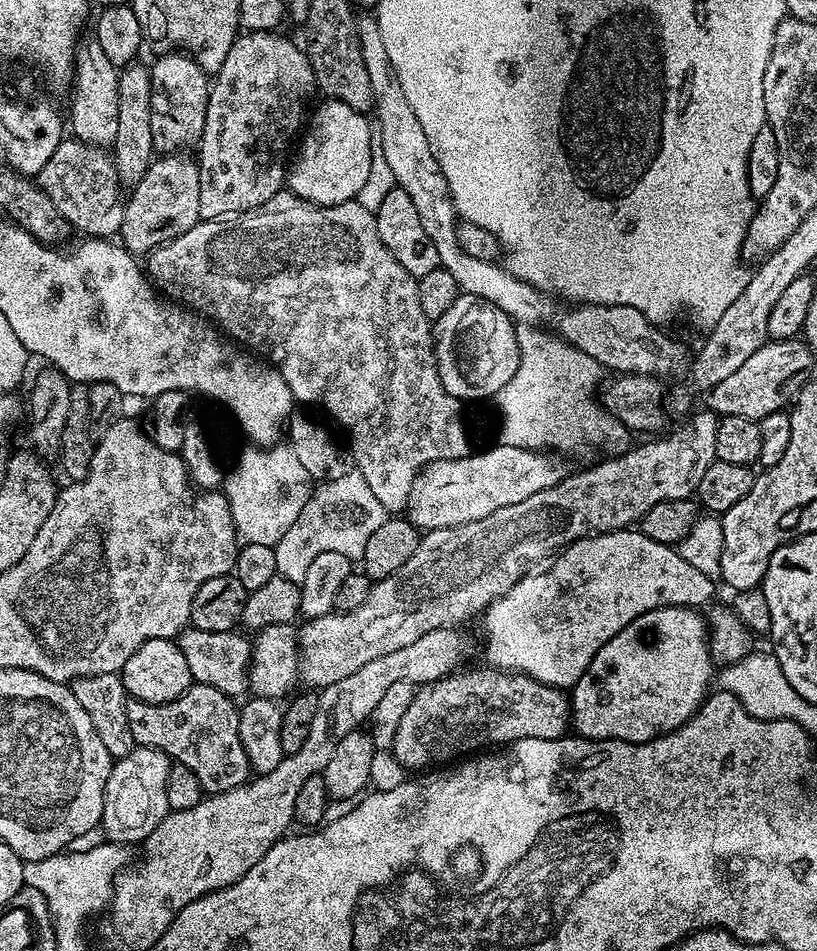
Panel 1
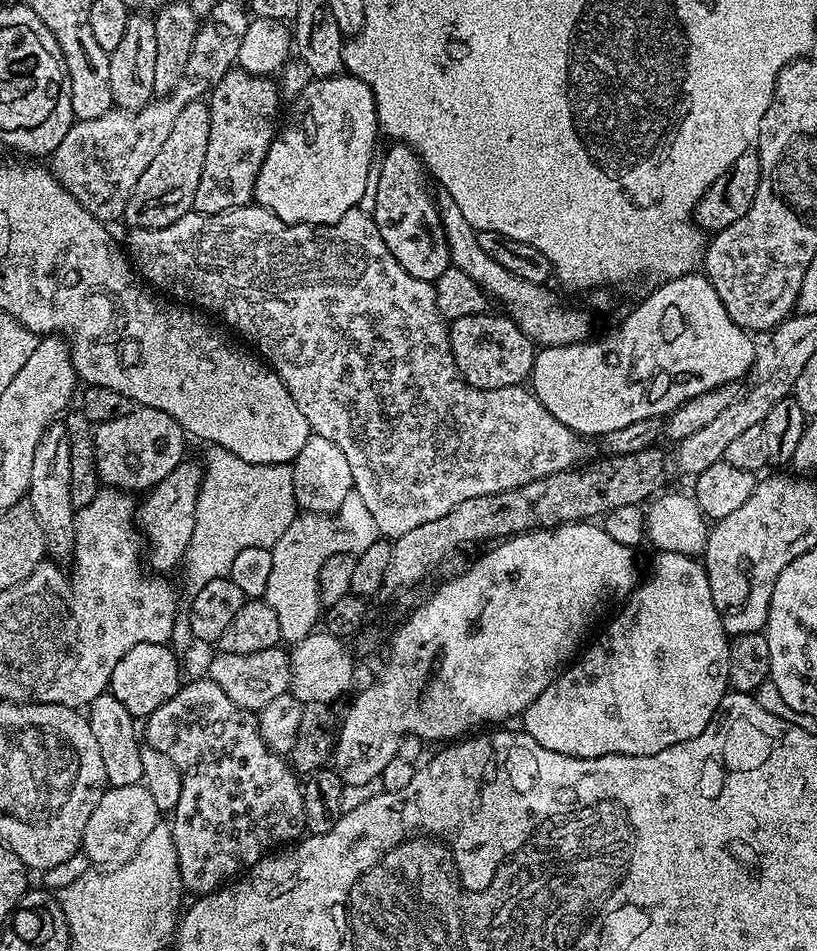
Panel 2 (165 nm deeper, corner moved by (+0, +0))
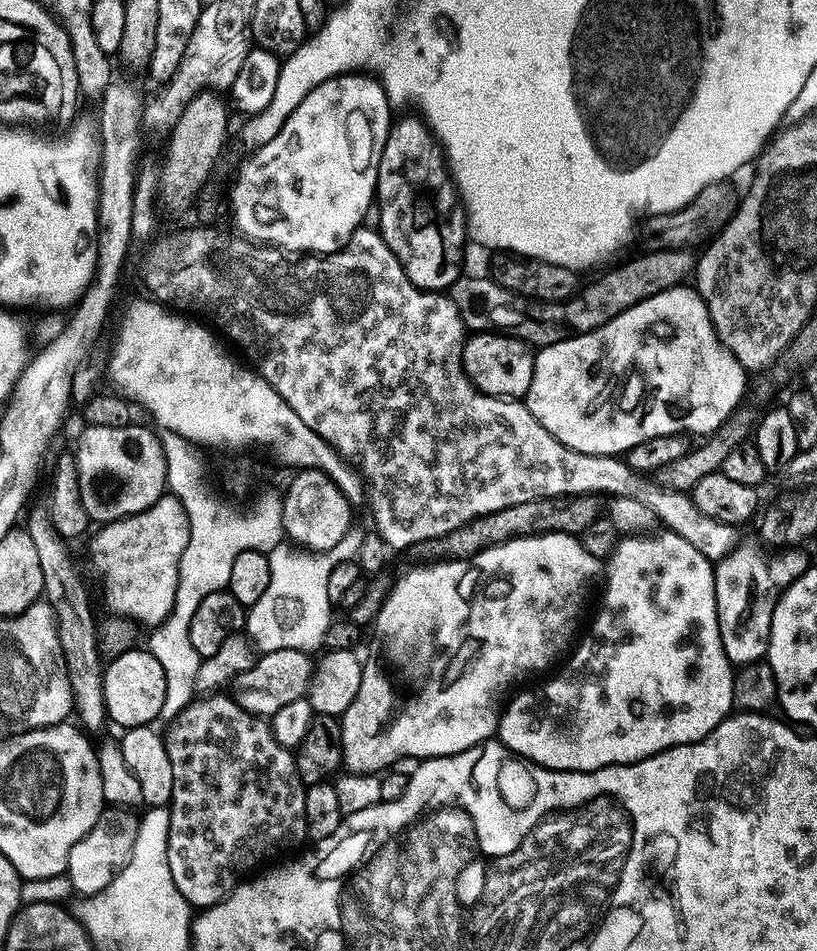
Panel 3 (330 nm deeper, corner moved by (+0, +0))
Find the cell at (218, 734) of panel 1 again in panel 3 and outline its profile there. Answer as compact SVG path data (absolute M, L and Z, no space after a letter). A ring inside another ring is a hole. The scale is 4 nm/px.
M210 694L205 698L193 699L191 704L187 704L176 715L170 726L172 730L166 734L170 766L174 770L172 803L168 808L168 813L170 814L170 838L168 839L170 878L174 878L174 886L178 886L182 898L186 898L193 909L196 910L209 908L227 899L241 881L251 877L257 870L263 869L269 862L280 858L275 858L275 856L280 856L283 852L288 852L291 848L296 848L300 843L305 843L308 840L308 827L304 817L304 811L306 810L304 790L306 786L300 781L300 775L296 769L295 755L289 749L279 744L277 738L272 733L271 723L267 719L255 716L253 712L246 711L241 704L236 703L231 695L224 695L228 694Z

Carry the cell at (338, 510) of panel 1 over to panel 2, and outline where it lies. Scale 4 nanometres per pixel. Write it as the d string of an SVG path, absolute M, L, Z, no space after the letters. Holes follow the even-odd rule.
M356 491L350 493L337 512L327 516L297 515L286 534L282 534L282 538L278 538L278 542L271 547L274 566L270 569L270 582L262 597L270 606L270 610L278 614L281 641L298 642L317 627L322 616L322 605L316 583L322 562L339 552L349 552L357 557L377 538L374 518L370 518L366 502L362 502Z

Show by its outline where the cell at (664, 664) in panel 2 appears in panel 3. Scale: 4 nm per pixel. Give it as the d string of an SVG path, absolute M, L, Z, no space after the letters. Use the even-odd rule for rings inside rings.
M670 530L659 531L653 536L628 534L617 539L615 547L606 560L606 571L603 573L603 576L605 575L604 597L600 600L596 621L588 628L588 637L580 645L578 645L579 643L575 645L576 653L574 653L574 648L571 655L567 657L568 665L553 680L548 680L545 684L530 689L529 692L520 692L512 701L510 701L511 699L507 701L498 721L498 740L513 756L555 772L593 772L615 764L633 764L639 760L650 758L662 750L670 750L674 746L683 744L693 744L706 738L733 711L734 666L726 658L718 630L716 595L714 594L716 573L713 561L707 560L701 552L694 550L694 546L690 546L690 542L686 542L686 538L678 538L678 534L674 534Z

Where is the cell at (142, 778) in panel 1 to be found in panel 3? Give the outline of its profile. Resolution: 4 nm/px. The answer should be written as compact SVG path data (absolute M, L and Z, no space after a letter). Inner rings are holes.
M105 810L100 820L81 840L74 842L68 859L67 877L72 883L71 891L77 897L87 898L106 890L110 882L126 866L134 850L137 819L126 810ZM78 894L78 895L77 895Z

